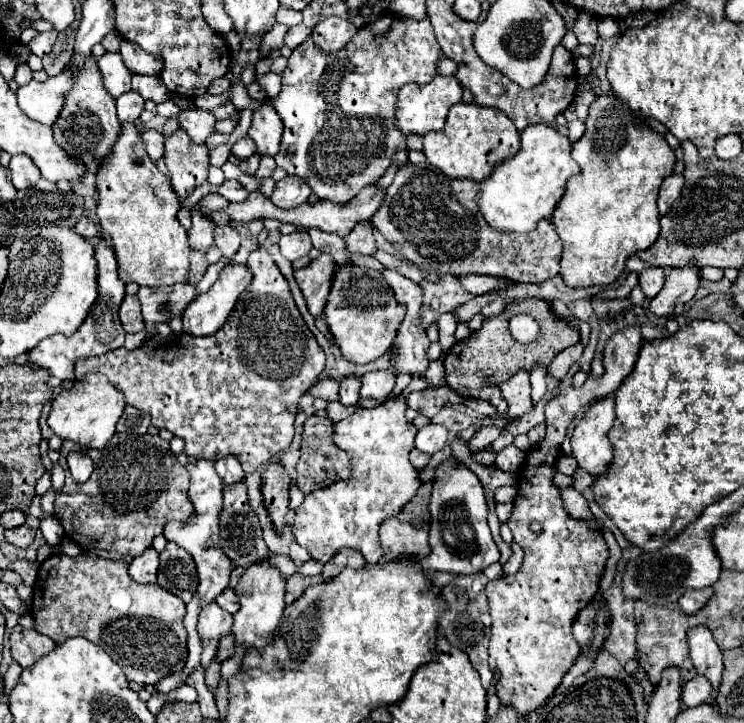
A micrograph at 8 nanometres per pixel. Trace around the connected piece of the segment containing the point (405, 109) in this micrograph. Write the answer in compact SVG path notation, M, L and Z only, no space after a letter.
M435 76L429 84L407 84L399 90L399 100L397 100L397 126L403 130L403 134L427 134L431 130L439 132L445 126L447 112L453 104L461 102L463 86L455 76Z

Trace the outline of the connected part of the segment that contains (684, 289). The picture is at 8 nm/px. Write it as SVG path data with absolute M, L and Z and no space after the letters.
M689 264L685 268L669 268L665 286L661 294L657 294L649 302L649 310L661 318L661 316L671 316L673 308L677 302L685 304L689 302L699 288L699 266Z

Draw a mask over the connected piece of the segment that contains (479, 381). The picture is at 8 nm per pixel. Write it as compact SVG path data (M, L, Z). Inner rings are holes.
M529 298L529 314L541 324L541 334L537 340L533 340L529 344L513 342L507 336L509 334L509 330L507 330L509 318L515 314L521 314L521 312L527 312L525 304L521 300L515 300L505 308L505 312L501 316L485 318L483 326L477 332L473 332L467 340L461 340L453 348L449 348L449 352L445 356L445 382L451 390L455 390L463 398L485 400L485 402L493 404L497 408L497 412L507 412L507 402L501 398L499 384L509 380L521 368L531 370L535 362L541 362L547 366L561 350L573 346L579 340L577 330L561 324L545 300ZM489 364L497 364L497 366L489 366ZM489 378L493 378L495 384L489 384L487 382Z

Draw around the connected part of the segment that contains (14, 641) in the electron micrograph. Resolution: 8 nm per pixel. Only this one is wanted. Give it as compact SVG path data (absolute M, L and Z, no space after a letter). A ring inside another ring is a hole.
M19 624L9 634L9 646L11 646L13 660L21 668L33 666L33 662L37 662L37 658L43 658L45 654L49 654L49 650L55 648L55 644L47 636L39 634L37 630L27 630Z

